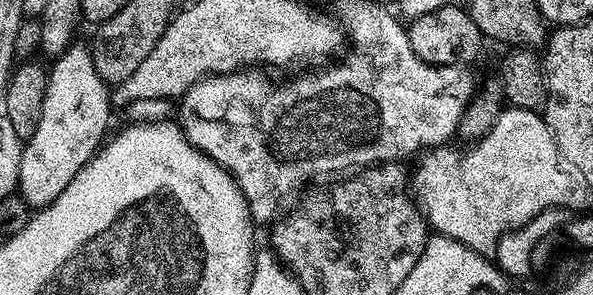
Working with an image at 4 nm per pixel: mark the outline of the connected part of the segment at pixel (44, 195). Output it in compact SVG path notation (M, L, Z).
M72 43L51 62L48 86L42 99L42 115L34 135L22 145L19 196L39 211L70 187L74 175L96 156L100 140L108 129L110 89L94 67L92 50L87 44Z

